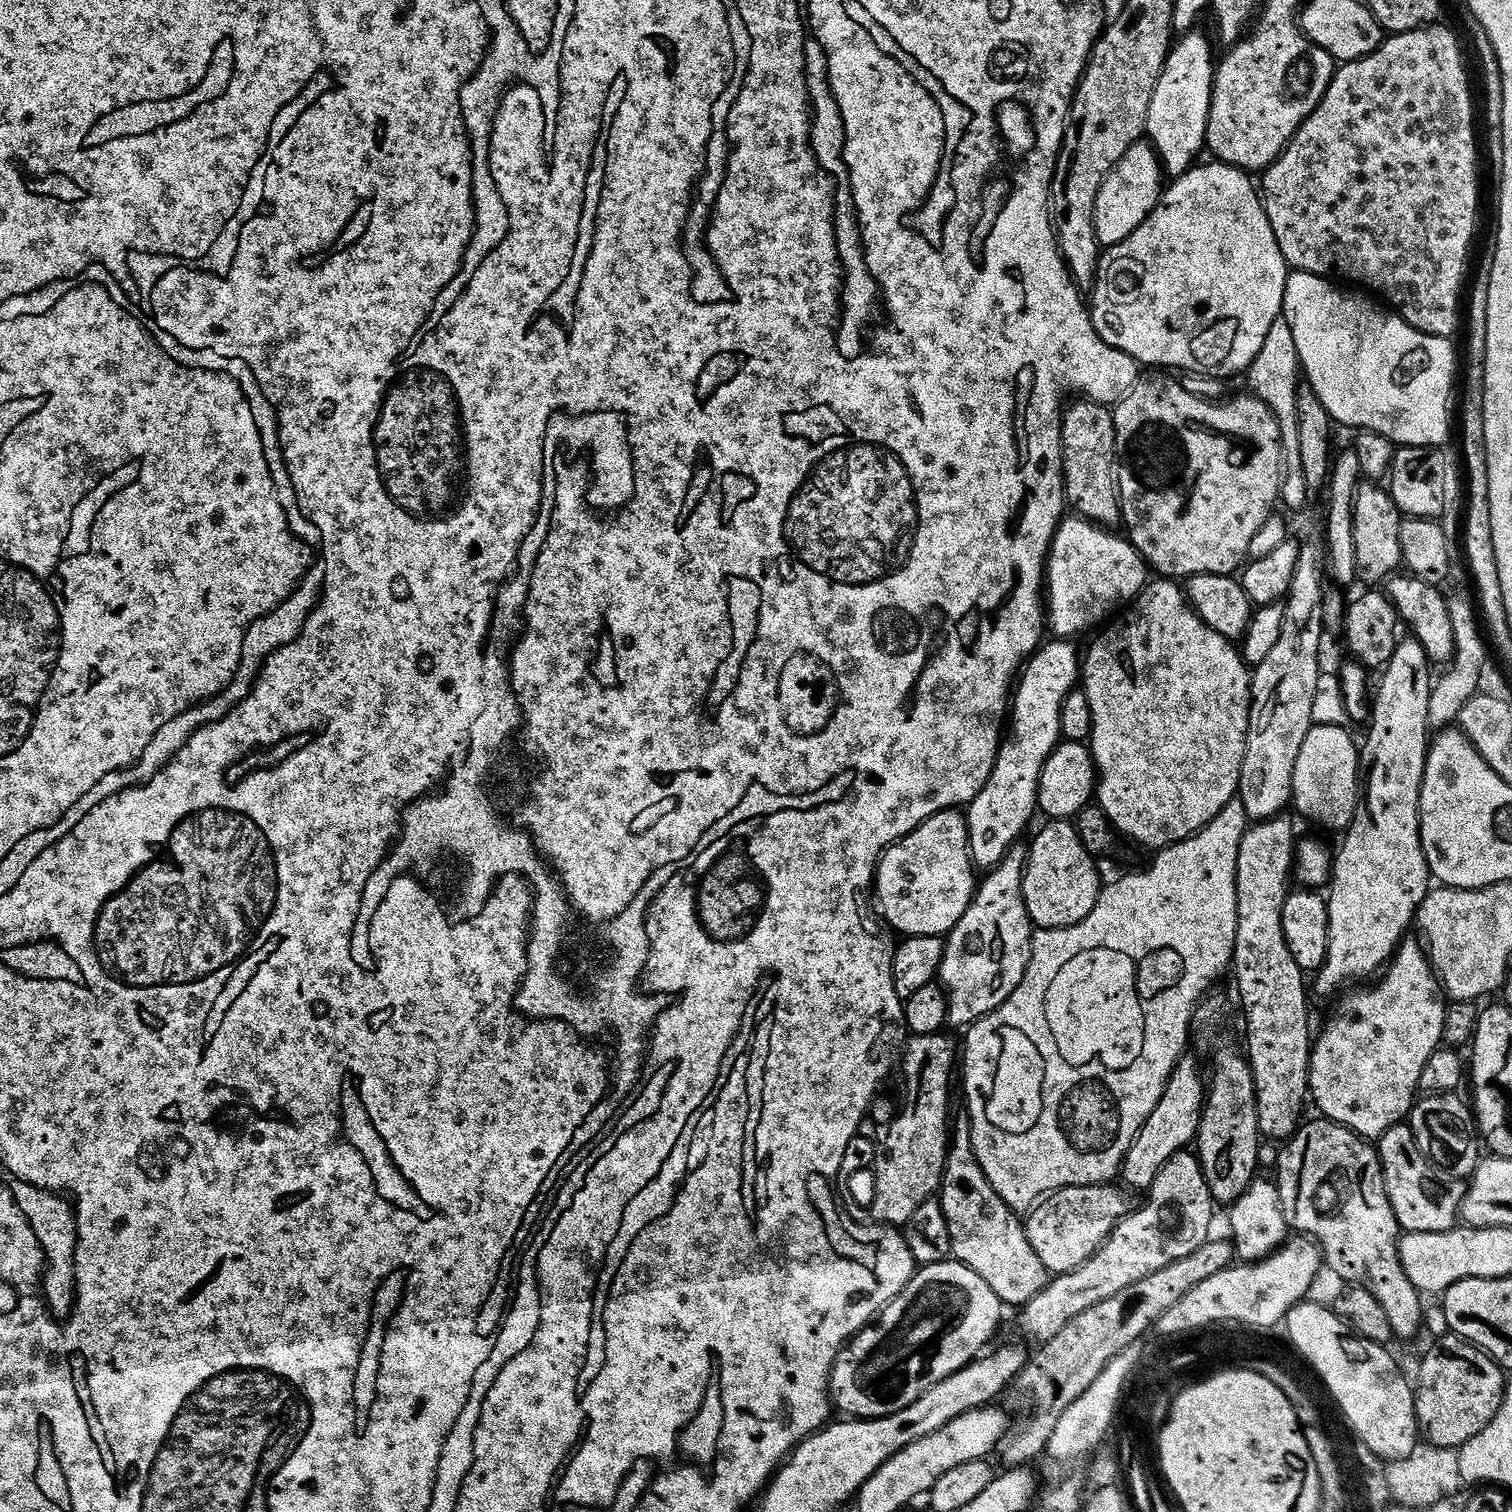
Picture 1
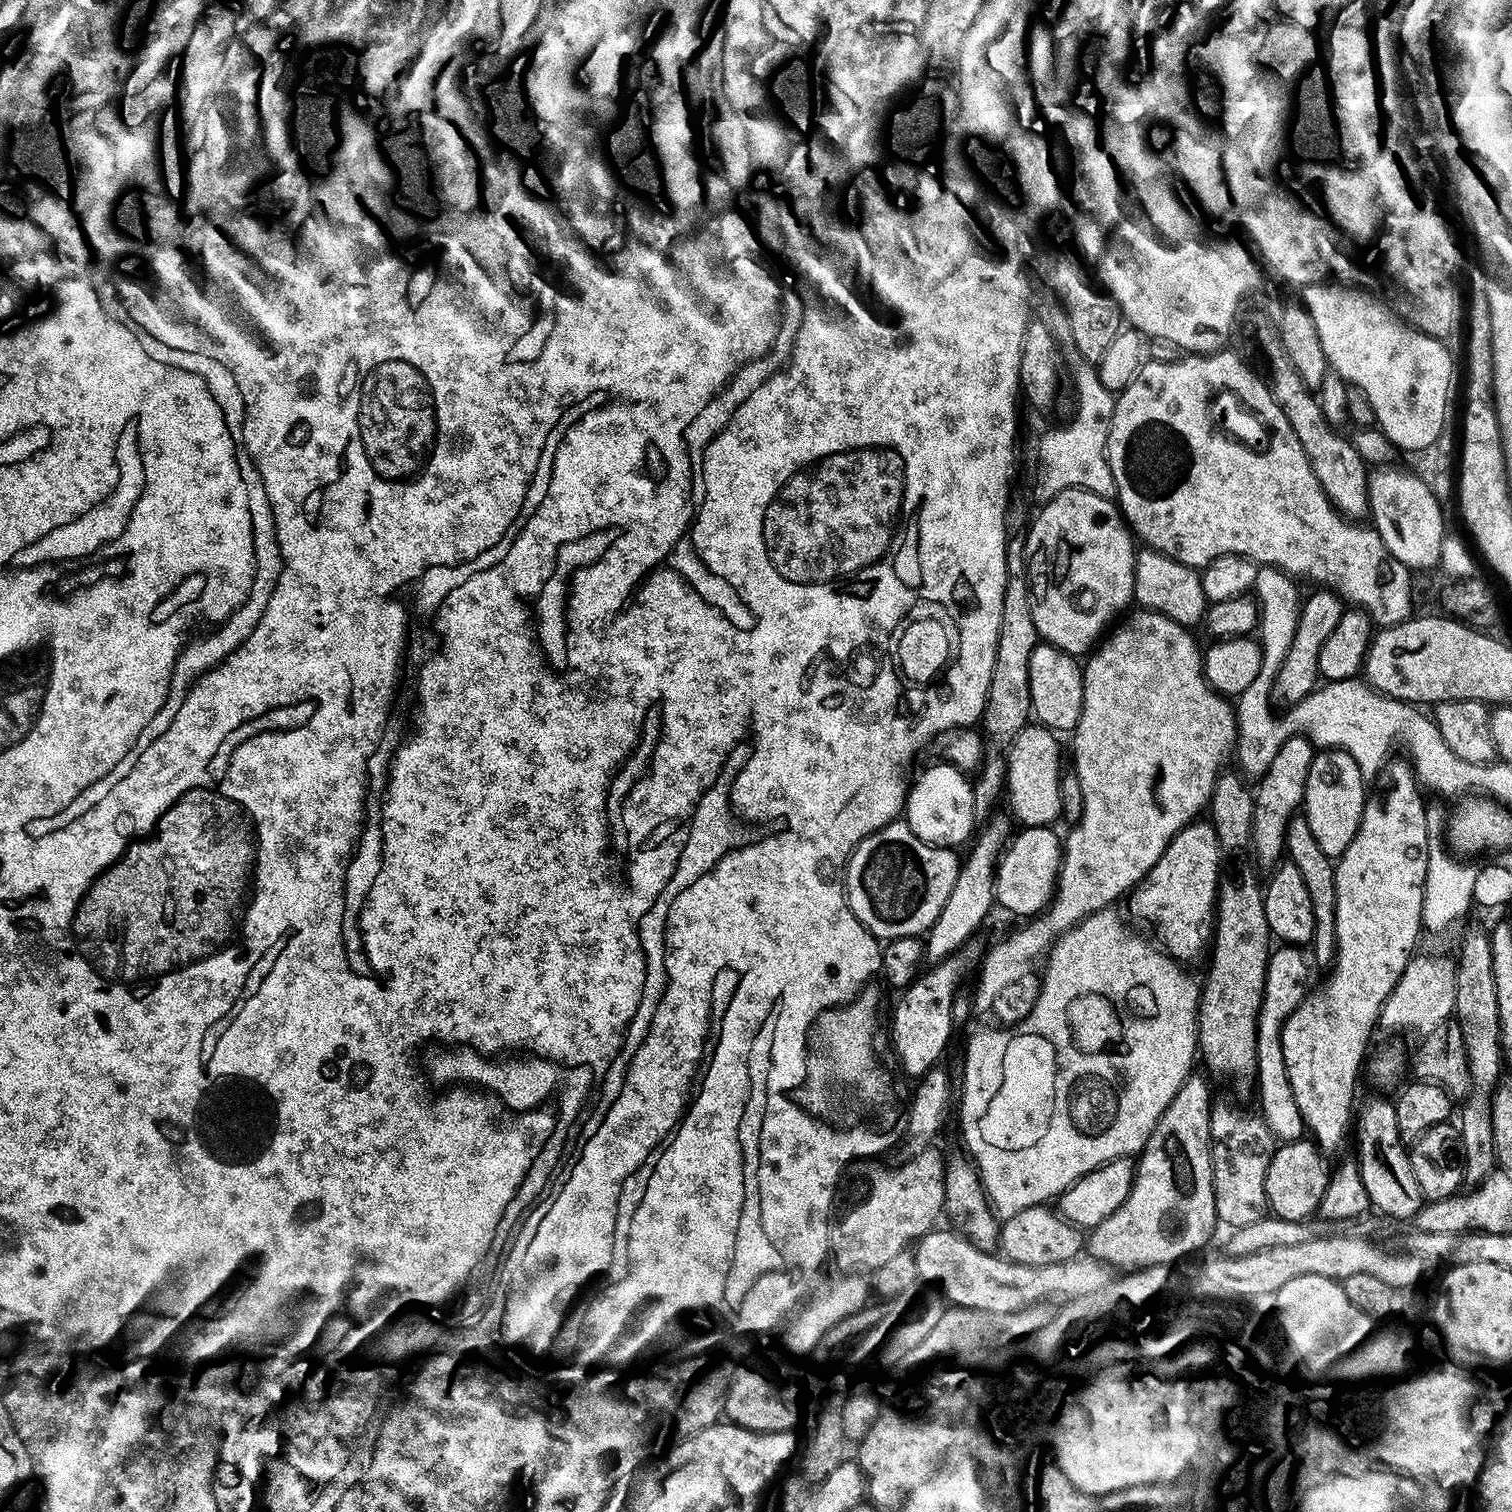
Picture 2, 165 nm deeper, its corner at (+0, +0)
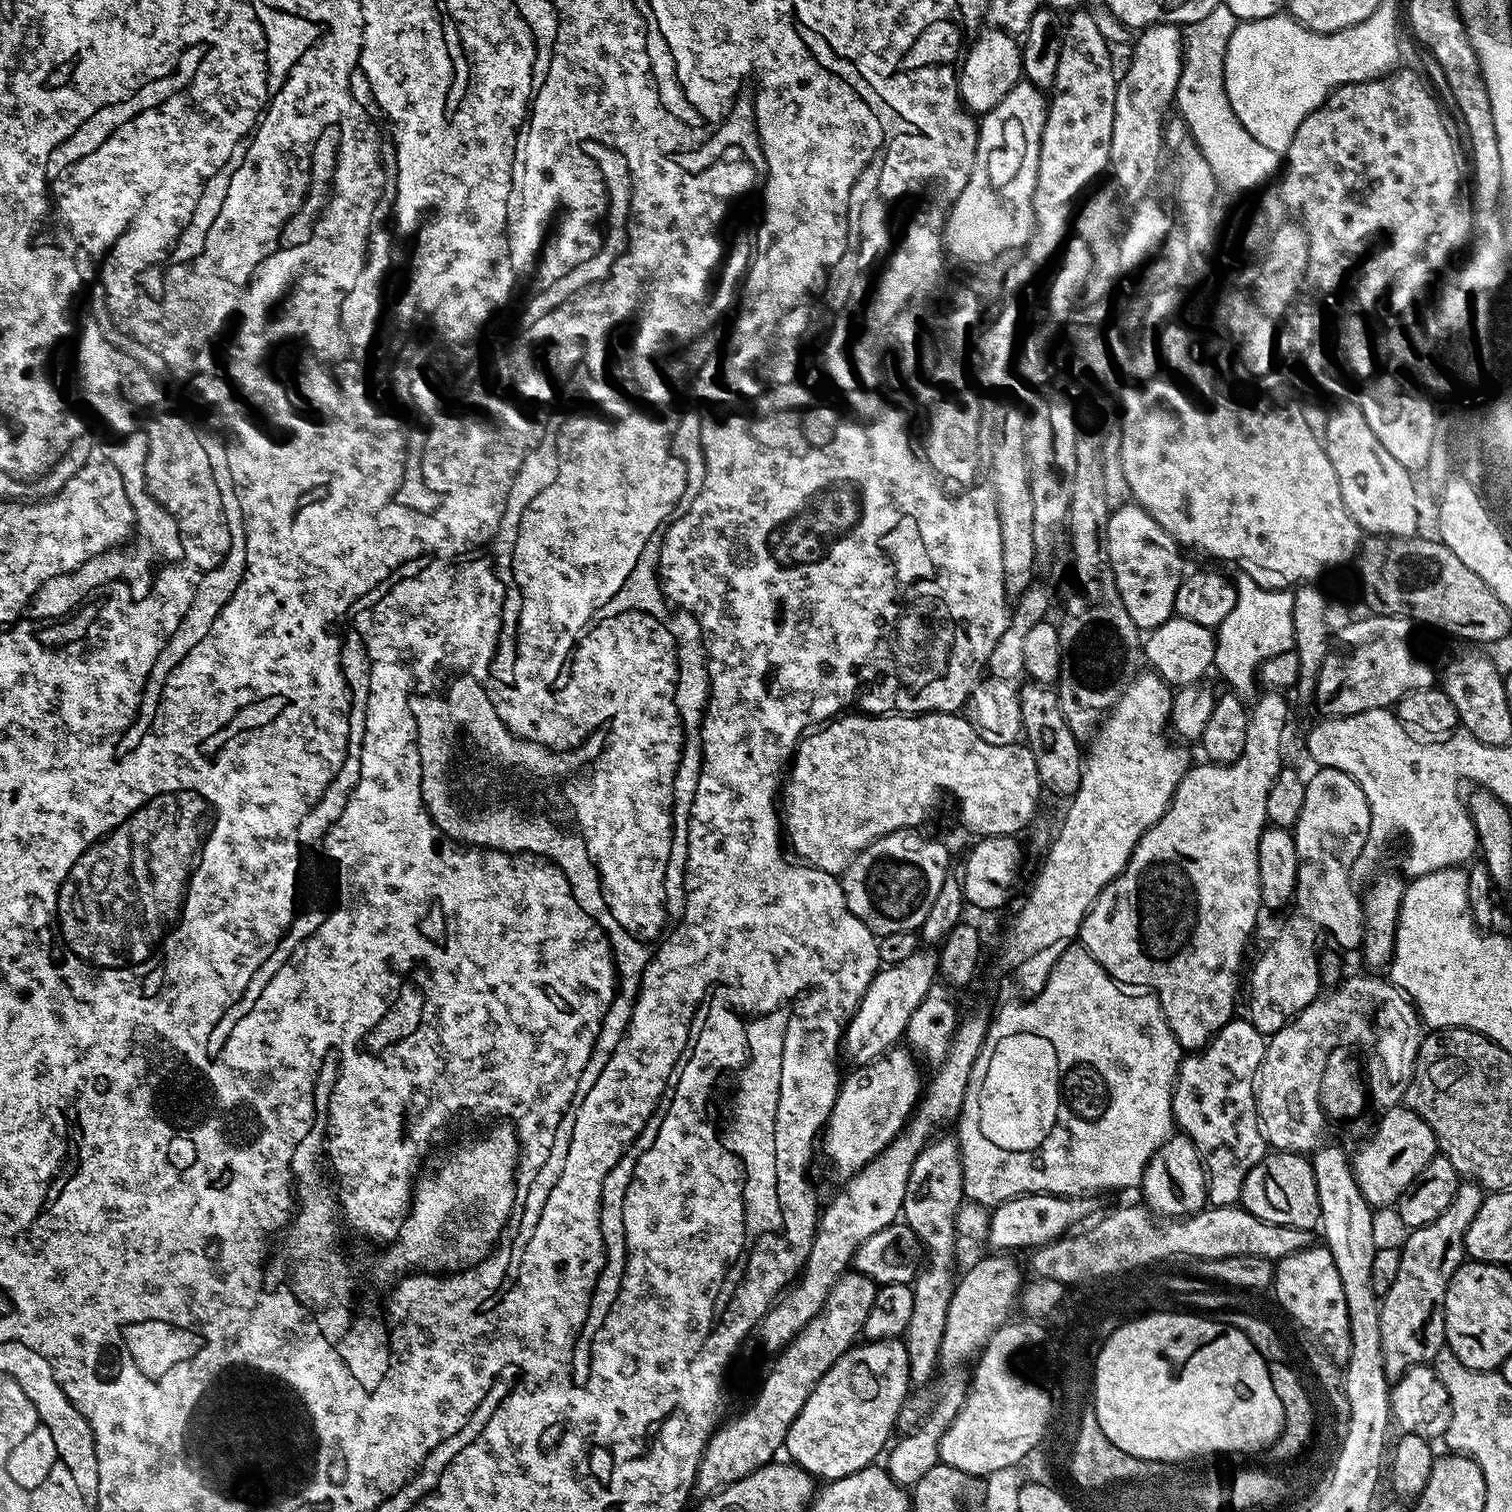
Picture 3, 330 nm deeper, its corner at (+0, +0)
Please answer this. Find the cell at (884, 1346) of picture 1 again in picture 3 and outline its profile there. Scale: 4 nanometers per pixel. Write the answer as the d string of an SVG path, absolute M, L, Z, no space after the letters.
M903 1339L857 1343L849 1352L842 1354L842 1358L838 1358L838 1362L834 1362L834 1366L826 1370L826 1374L822 1374L810 1398L806 1398L806 1406L802 1406L798 1418L794 1418L784 1439L787 1459L809 1472L813 1478L824 1482L837 1480L846 1474L854 1474L869 1467L875 1461L872 1459L880 1451L880 1455L885 1451L889 1443L888 1435L891 1434L892 1427L897 1427L900 1409L905 1407L907 1400L904 1399L907 1398L908 1392L910 1393L908 1347Z

